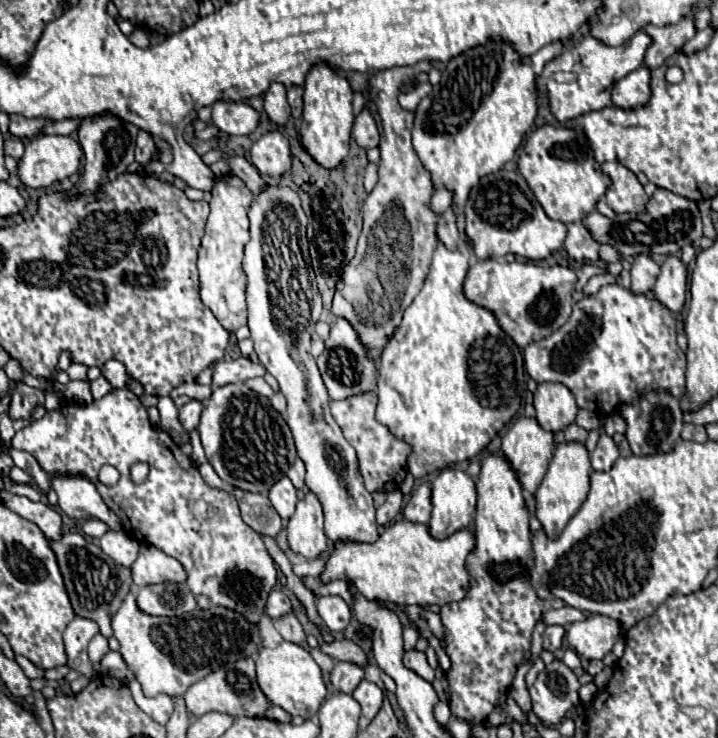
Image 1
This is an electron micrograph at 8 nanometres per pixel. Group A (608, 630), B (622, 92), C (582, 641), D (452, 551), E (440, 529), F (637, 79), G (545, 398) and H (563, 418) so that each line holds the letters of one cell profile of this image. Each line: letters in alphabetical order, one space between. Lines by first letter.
A C
B F
D
E
G H

